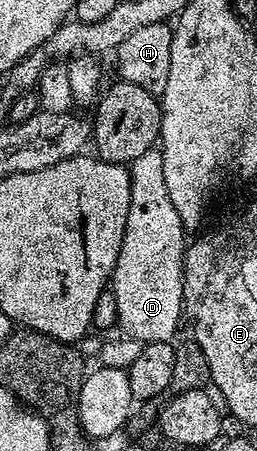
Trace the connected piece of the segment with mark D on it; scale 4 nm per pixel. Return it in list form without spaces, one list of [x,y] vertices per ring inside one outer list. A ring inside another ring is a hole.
[[[155,149],[136,157],[128,164],[130,173],[130,204],[128,221],[124,225],[124,241],[120,245],[120,257],[116,257],[114,274],[110,276],[109,290],[116,297],[117,326],[123,327],[131,339],[138,339],[143,345],[148,343],[168,343],[175,338],[178,322],[184,319],[182,298],[184,297],[184,265],[186,264],[187,232],[168,197],[168,185],[164,182],[164,161],[161,150]]]

